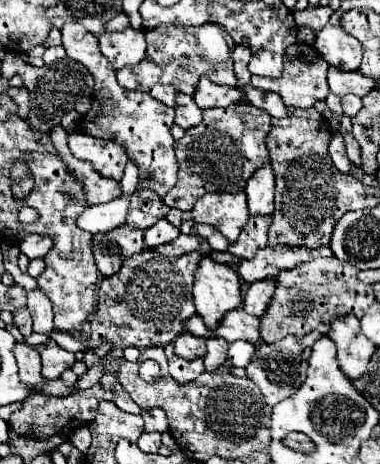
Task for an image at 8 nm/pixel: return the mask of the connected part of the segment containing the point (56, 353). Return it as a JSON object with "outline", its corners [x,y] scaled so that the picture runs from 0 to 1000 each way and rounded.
{"outline":[[[129,731],[124,739],[113,739],[113,744],[92,748],[92,752],[108,765],[108,778],[113,778],[108,808],[118,817],[155,817],[161,804],[197,782],[197,765],[161,752],[139,731]]]}

